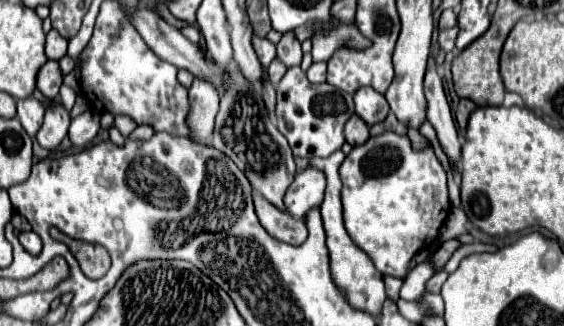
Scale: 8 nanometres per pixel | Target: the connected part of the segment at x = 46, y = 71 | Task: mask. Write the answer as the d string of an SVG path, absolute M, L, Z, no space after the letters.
M47 60L37 74L37 90L41 90L47 98L59 98L59 88L63 84L63 72L59 62Z

